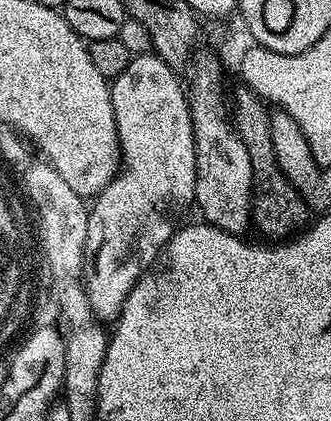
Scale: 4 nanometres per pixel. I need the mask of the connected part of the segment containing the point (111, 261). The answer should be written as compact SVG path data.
M153 52L139 53L131 56L128 67L120 71L120 75L110 81L110 94L112 95L112 111L114 112L114 122L118 132L118 151L120 154L120 168L118 174L108 183L108 187L100 190L97 197L93 198L88 209L88 239L86 240L86 259L82 263L82 283L86 295L86 302L90 304L90 309L95 317L103 323L114 323L118 320L119 313L122 312L122 304L126 302L126 296L132 291L134 284L141 279L147 269L157 261L162 249L170 242L170 237L176 228L175 222L170 222L170 212L173 209L182 209L186 204L194 201L196 191L196 149L194 147L193 123L187 102L187 90L184 85L178 82L175 66L164 63Z

